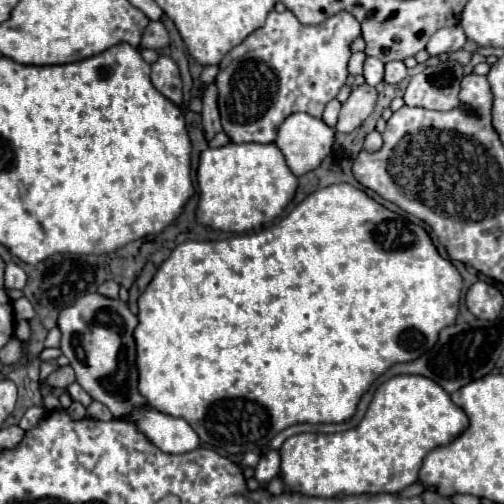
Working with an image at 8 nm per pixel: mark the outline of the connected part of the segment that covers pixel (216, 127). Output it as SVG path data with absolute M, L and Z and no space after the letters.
M214 83L206 87L202 103L204 103L204 109L202 109L204 137L206 137L206 141L212 141L212 137L222 131L220 115L218 115L218 105L216 105L216 85Z

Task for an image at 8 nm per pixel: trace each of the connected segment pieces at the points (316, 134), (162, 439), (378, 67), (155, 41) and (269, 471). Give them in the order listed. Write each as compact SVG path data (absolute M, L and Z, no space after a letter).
M308 113L290 115L278 129L276 145L296 177L316 169L334 147L334 129Z
M148 409L140 415L140 419L128 421L134 421L140 431L164 453L188 453L200 445L200 437L184 419L164 415L156 409Z
M366 57L364 61L364 77L368 85L378 85L384 79L384 63L376 57Z
M150 21L148 27L144 29L140 47L148 47L148 49L164 49L168 47L168 31L164 29L164 25L160 21Z
M268 451L256 465L256 471L254 471L254 477L266 485L268 481L272 481L280 471L280 453L278 451Z

